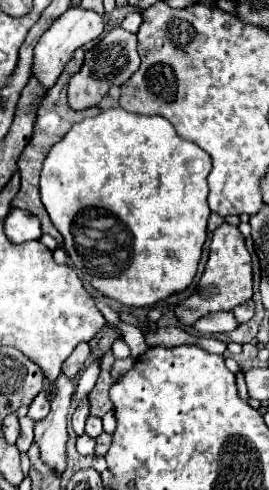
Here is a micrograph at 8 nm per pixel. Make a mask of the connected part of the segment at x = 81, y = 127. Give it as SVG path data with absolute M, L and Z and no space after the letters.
M112 107L112 109L100 111L96 117L86 117L84 121L76 123L66 133L66 137L50 149L50 153L44 161L42 175L40 175L40 199L42 199L42 203L48 211L54 227L64 237L64 249L70 255L70 263L82 273L82 277L104 297L116 299L116 301L120 301L124 305L130 305L130 307L146 307L146 305L154 305L154 303L162 301L164 297L168 297L176 291L184 291L196 275L202 245L206 241L206 223L208 223L208 217L210 217L210 207L206 203L206 197L208 197L206 177L208 177L210 169L212 169L210 155L204 149L200 149L196 143L192 143L188 139L182 139L176 133L174 125L170 121L166 121L164 117L160 117L160 115L140 115L140 113L126 111L122 107Z

